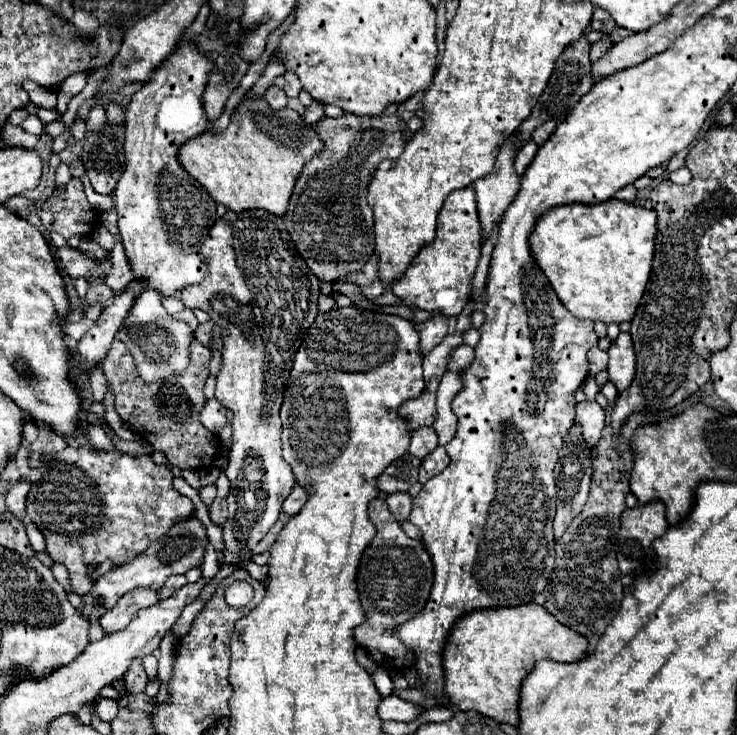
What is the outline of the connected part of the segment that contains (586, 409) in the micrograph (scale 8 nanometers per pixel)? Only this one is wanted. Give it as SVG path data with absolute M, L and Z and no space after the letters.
M596 402L576 404L576 422L582 424L584 440L592 448L600 440L600 432L606 426L606 410Z

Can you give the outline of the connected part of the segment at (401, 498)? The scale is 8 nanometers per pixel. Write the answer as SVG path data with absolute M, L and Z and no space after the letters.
M390 494L386 502L388 502L390 512L394 514L394 518L398 522L406 522L408 520L410 510L412 510L412 496L410 494Z

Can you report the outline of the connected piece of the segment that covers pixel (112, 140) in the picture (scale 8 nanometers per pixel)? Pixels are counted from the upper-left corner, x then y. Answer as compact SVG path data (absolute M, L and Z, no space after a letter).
M124 124L102 126L82 144L82 162L98 194L110 194L124 172Z

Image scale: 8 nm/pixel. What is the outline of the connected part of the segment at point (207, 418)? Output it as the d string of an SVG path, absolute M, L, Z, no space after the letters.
M210 398L204 402L204 408L200 412L200 422L206 430L210 430L212 434L218 434L224 426L226 426L226 408L216 400Z

